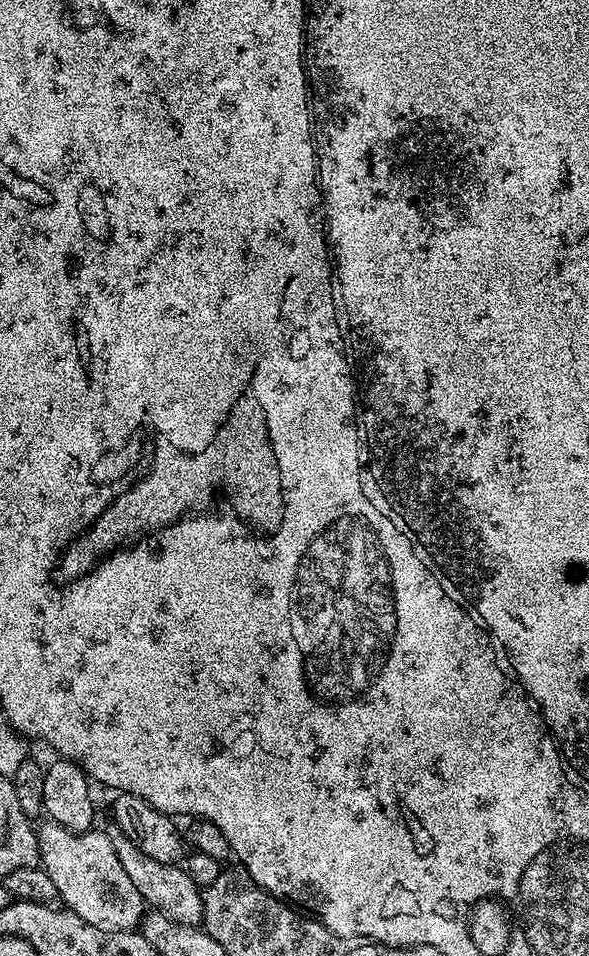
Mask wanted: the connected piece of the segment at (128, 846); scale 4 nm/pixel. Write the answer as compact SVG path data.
M109 827L107 834L114 846L114 854L118 854L118 862L122 862L126 875L130 877L130 882L134 882L134 887L138 889L138 894L142 894L144 903L149 909L162 912L183 924L199 925L203 921L202 889L196 885L194 878L190 878L187 867L179 863L157 862L156 859L150 858L150 854L142 854L142 850L134 846L134 842L130 842L130 838L126 838L120 828Z

